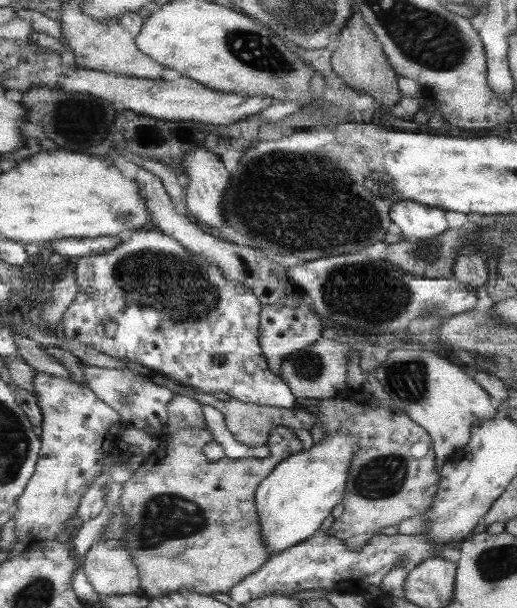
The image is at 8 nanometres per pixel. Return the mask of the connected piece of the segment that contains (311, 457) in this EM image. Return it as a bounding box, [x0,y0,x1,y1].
[256,432,359,556]

